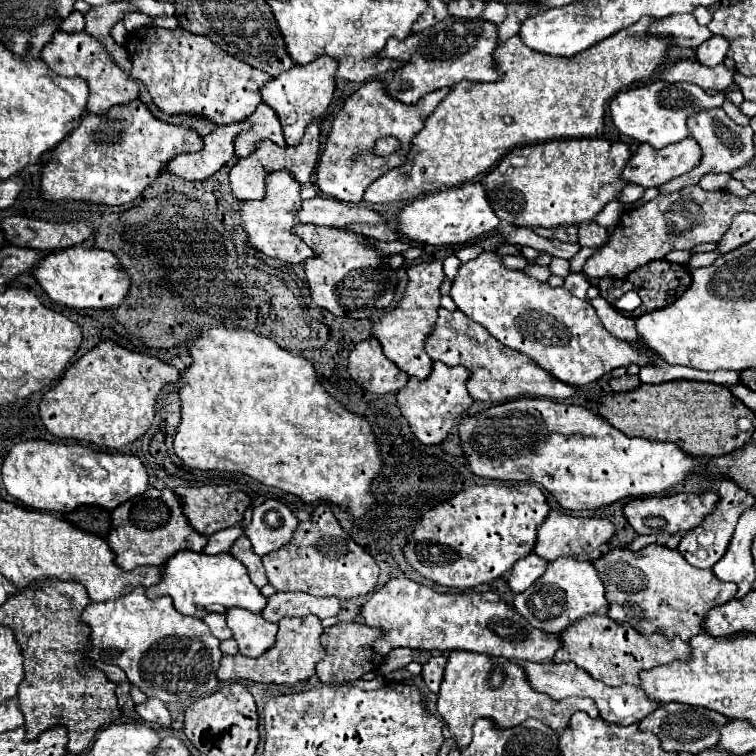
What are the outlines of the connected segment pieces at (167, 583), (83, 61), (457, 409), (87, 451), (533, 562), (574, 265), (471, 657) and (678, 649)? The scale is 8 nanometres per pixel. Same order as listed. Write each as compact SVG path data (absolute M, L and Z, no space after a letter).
M179 552L167 560L163 566L163 578L147 588L147 598L161 598L171 596L173 606L177 612L187 616L197 616L197 606L209 606L209 604L221 604L225 608L239 606L251 612L261 612L267 598L255 588L255 584L249 580L247 568L233 558L231 554L219 554L219 556L207 556L203 552Z
M55 32L53 40L41 50L41 58L55 74L79 76L87 82L87 86L89 86L87 110L93 114L105 114L111 106L131 102L139 96L137 82L129 74L125 74L113 62L113 58L105 52L103 44L97 38L89 36L87 32L71 32L71 34L69 32Z
M433 362L433 370L425 380L409 378L407 386L397 392L397 408L409 422L411 432L423 444L441 444L447 438L447 432L463 418L463 412L473 404L465 388L467 378L469 372L465 368L459 366L451 368L443 362Z
M27 440L13 446L3 462L7 492L33 510L73 512L79 506L101 506L113 510L149 488L149 476L137 456L97 452L83 444L53 444Z
M529 554L525 558L521 558L519 562L515 562L511 576L507 580L509 588L513 594L521 594L523 590L527 590L537 578L543 576L543 570L547 568L547 562L543 562L543 558Z
M582 247L581 250L570 260L570 272L581 272L587 258L593 255L598 249L599 247Z
M453 650L449 656L437 700L437 712L447 722L459 750L469 746L473 736L471 728L477 718L491 718L499 730L519 726L527 718L537 718L555 732L561 732L577 710L587 712L591 718L599 718L599 710L591 698L565 698L555 702L549 696L535 692L529 686L523 669L514 661L461 650Z
M589 614L587 618L581 618L575 622L575 626L569 626L559 634L561 648L557 650L553 662L575 662L579 668L587 670L595 680L601 680L609 686L621 686L621 684L633 684L639 686L639 670L651 670L661 664L669 664L675 658L685 658L689 652L687 642L681 638L667 638L663 634L651 634L645 636L637 632L629 624L619 624L611 620L609 616L601 614Z

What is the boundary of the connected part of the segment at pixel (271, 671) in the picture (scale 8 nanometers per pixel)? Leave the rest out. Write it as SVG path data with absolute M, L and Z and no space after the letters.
M303 616L303 618L283 618L279 622L279 632L275 638L275 644L261 656L249 658L249 656L223 656L221 666L217 670L219 682L229 680L253 680L253 682L265 682L265 684L297 684L305 682L315 674L315 664L323 660L323 646L319 644L319 636L323 634L321 620L315 616Z

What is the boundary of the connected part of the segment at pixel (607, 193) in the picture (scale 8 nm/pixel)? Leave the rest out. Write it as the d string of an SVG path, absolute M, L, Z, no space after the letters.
M601 138L549 140L513 148L481 184L499 220L525 228L555 228L593 220L605 204L617 200L625 182L619 178L631 158L625 142Z

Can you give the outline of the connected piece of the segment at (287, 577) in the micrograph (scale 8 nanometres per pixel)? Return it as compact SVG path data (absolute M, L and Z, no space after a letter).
M323 504L311 512L311 520L299 522L287 546L263 556L263 566L267 570L267 580L275 590L299 590L313 596L335 596L339 600L371 592L379 576L375 560L343 532L331 508Z

